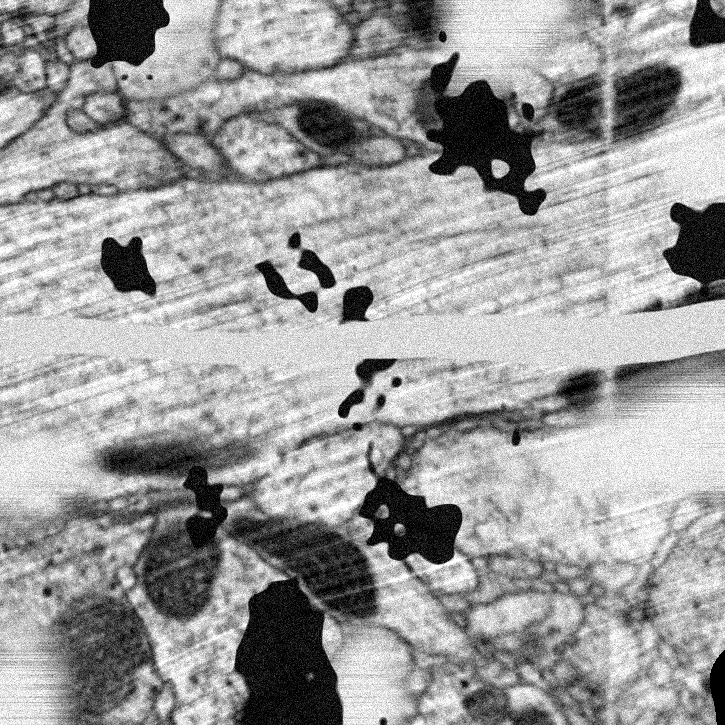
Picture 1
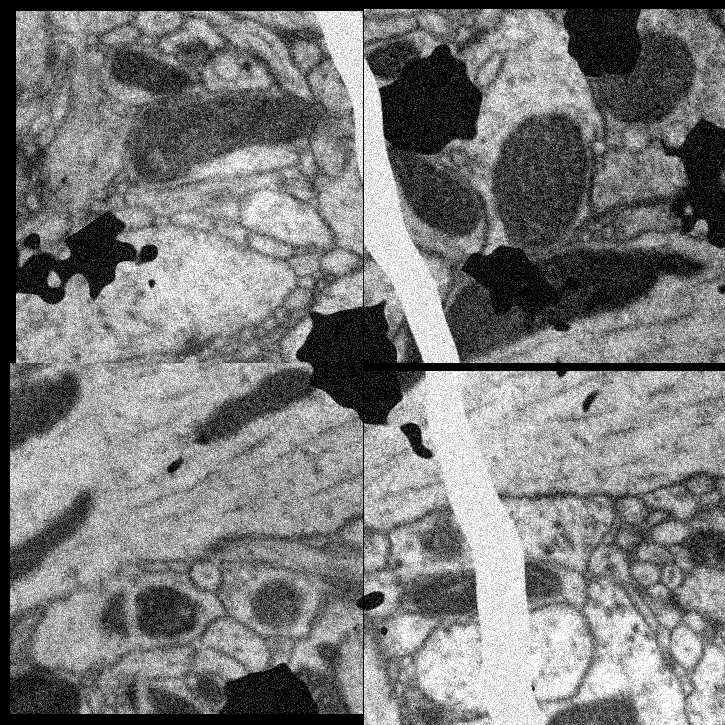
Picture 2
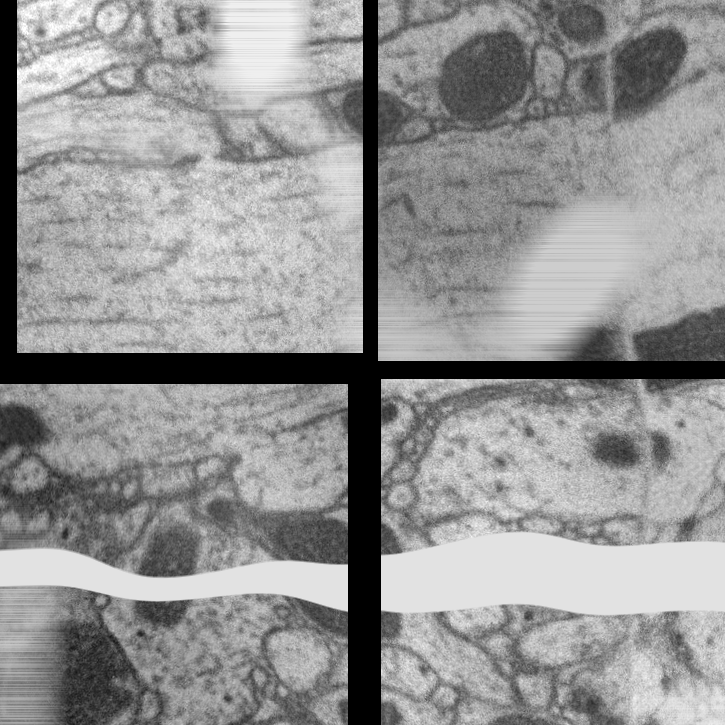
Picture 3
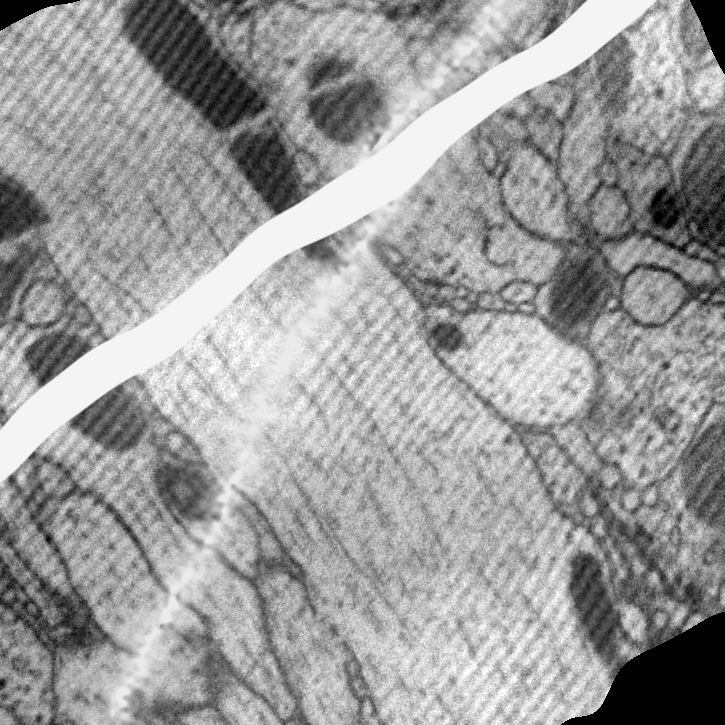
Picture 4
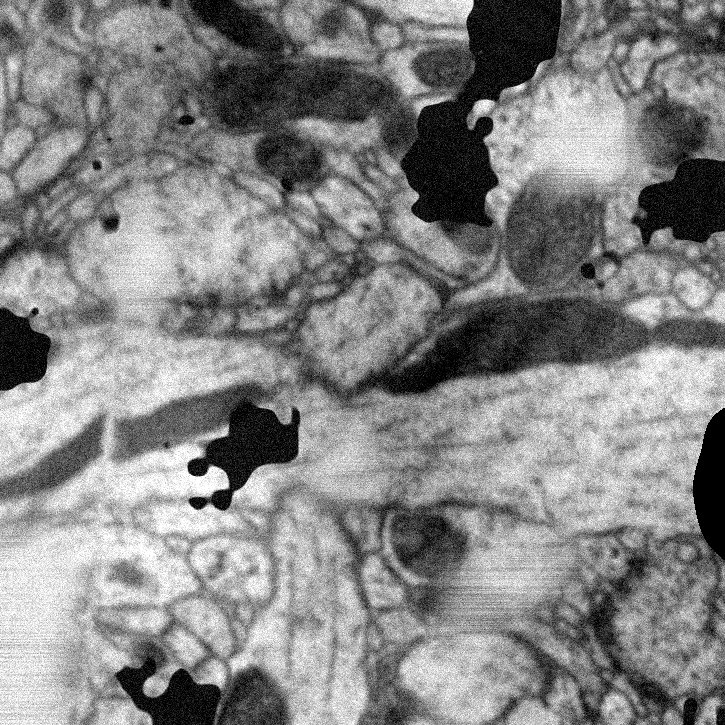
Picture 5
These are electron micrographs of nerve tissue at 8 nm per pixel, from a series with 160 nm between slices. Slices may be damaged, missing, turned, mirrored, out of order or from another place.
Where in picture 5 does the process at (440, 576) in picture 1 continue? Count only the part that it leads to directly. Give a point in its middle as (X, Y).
(349, 208)

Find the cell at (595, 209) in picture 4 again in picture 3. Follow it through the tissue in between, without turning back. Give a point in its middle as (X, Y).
(402, 671)

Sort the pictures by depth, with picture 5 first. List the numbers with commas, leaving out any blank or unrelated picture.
5, 2, 1, 3, 4

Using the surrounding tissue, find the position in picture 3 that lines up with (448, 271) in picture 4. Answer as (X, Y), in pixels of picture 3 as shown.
(446, 447)

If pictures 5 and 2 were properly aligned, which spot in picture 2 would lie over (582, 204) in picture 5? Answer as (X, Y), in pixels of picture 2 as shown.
(566, 167)

